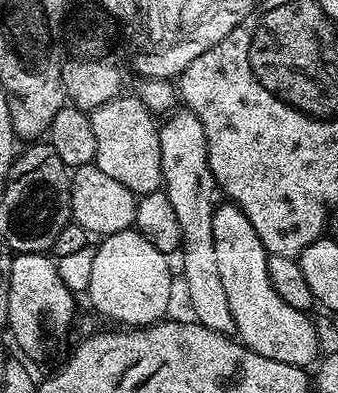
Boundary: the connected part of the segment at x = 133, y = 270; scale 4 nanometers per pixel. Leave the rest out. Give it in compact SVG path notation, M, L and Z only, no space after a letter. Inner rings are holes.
M134 228L106 235L100 242L103 243L98 243L93 256L93 277L87 289L96 312L127 328L142 328L160 321L171 302L168 255L153 248Z

